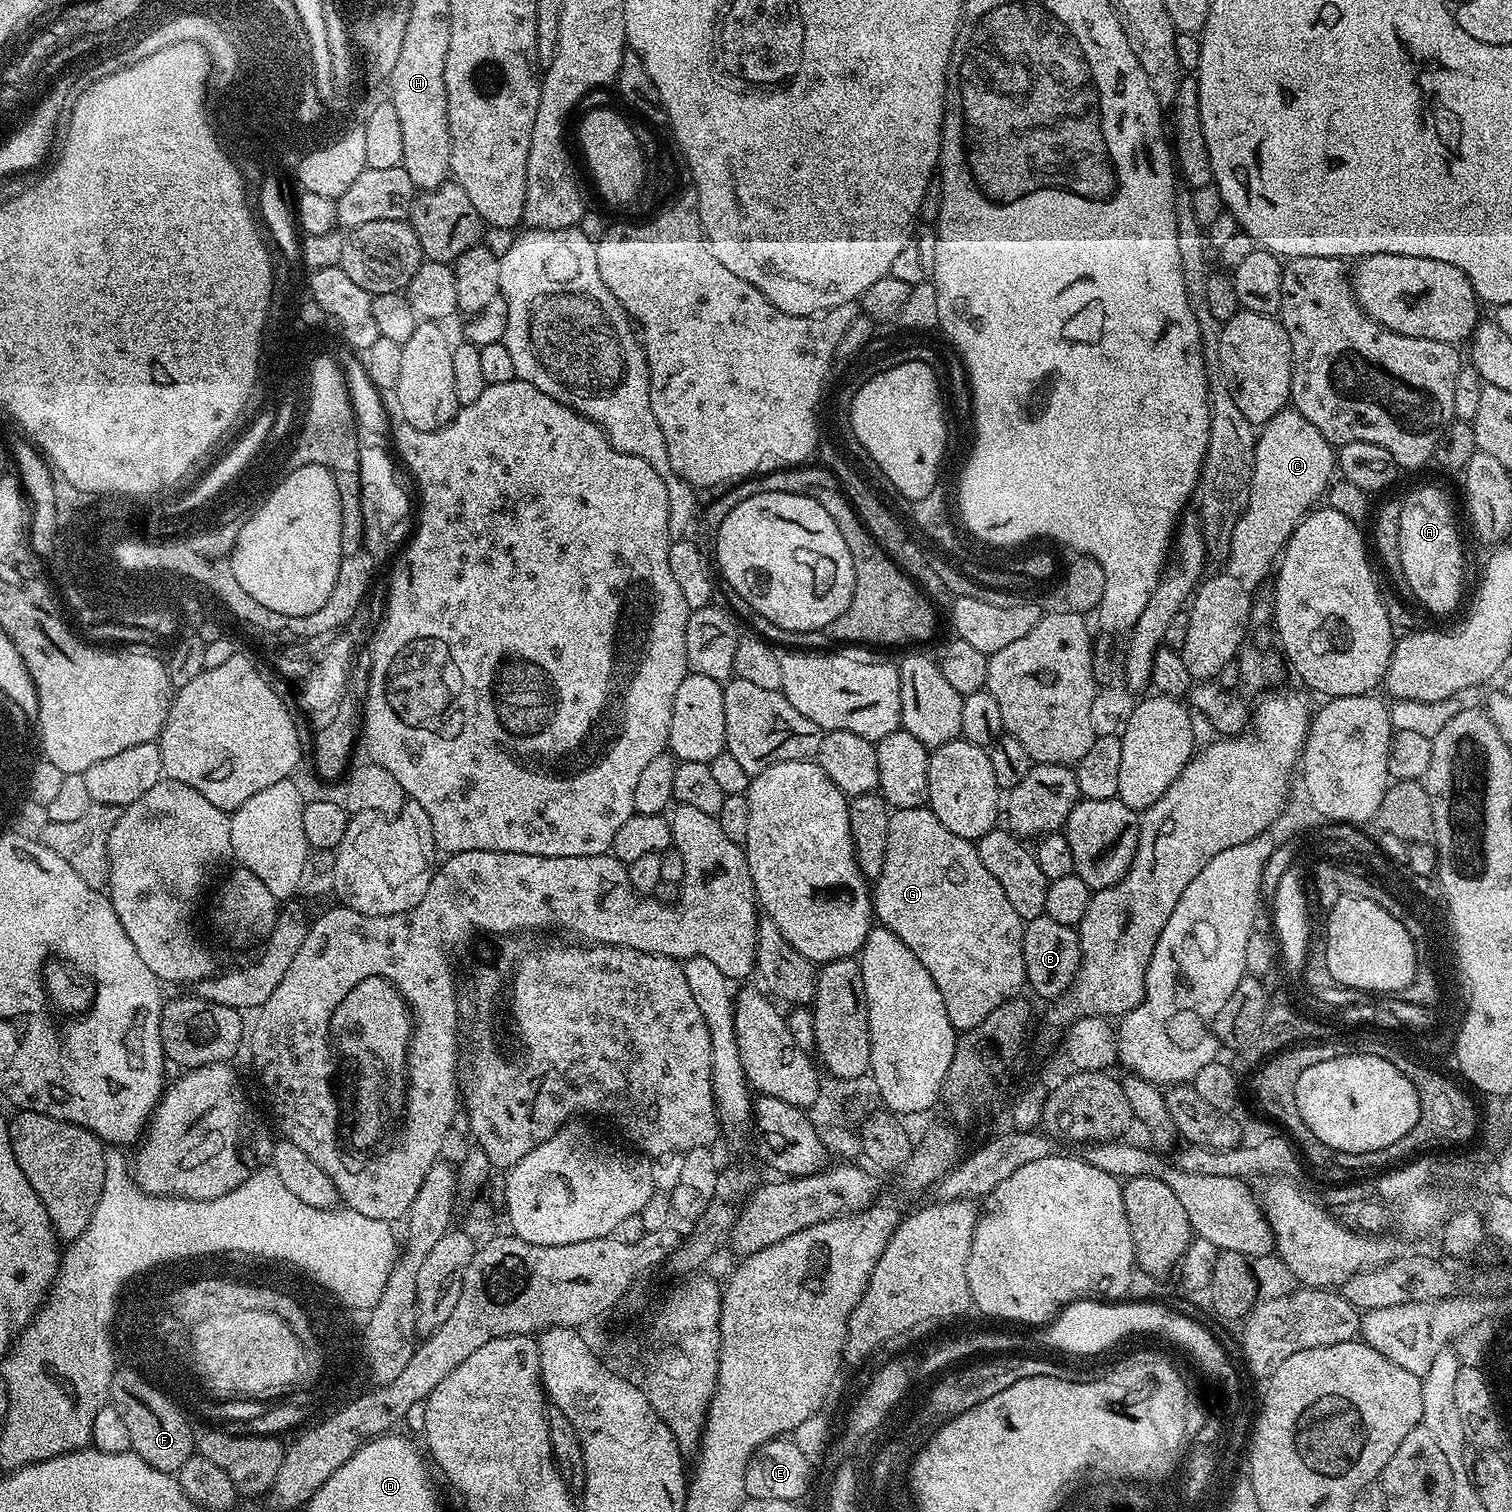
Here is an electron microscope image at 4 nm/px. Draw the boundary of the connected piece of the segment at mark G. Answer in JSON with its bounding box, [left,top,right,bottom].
[874,808,1026,1032]

